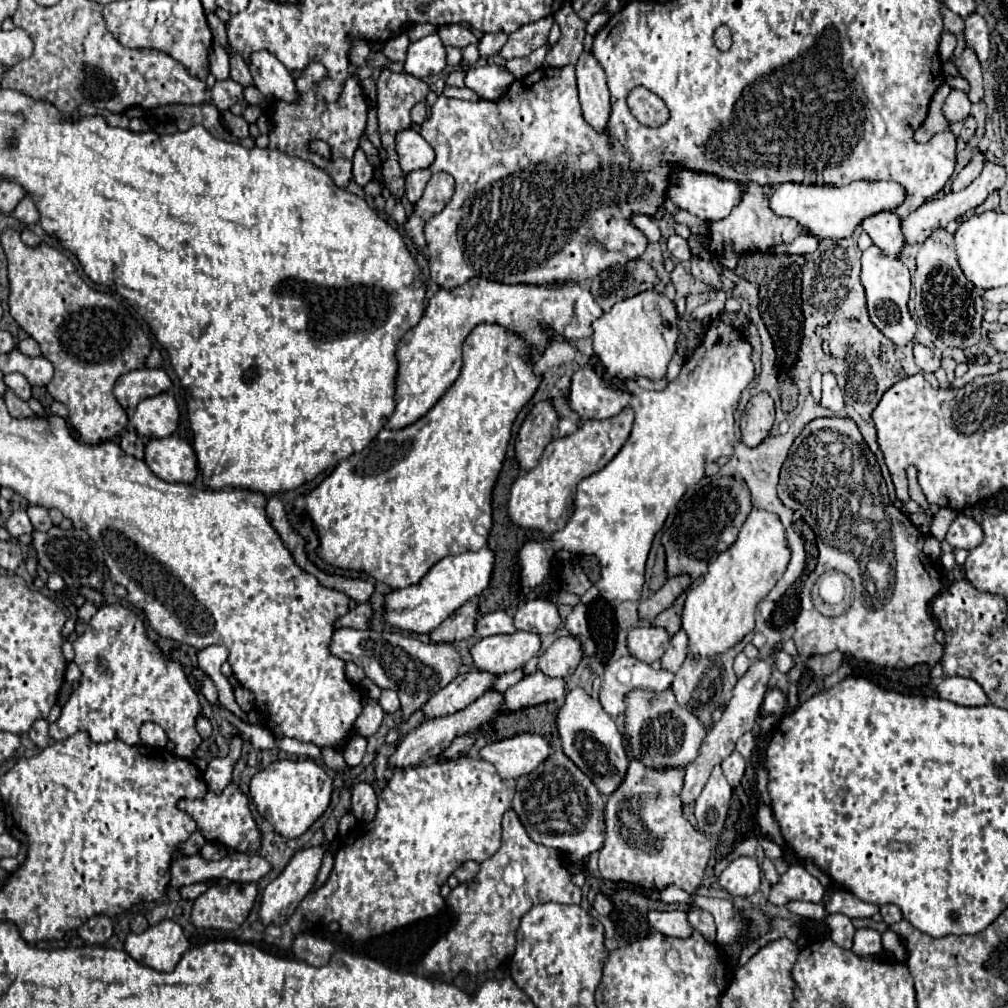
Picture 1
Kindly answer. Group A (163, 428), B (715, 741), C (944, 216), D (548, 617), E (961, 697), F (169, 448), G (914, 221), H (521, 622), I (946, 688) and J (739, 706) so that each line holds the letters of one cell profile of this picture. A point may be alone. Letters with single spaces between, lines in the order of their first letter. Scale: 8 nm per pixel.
A
B J
C G
D H
E I
F

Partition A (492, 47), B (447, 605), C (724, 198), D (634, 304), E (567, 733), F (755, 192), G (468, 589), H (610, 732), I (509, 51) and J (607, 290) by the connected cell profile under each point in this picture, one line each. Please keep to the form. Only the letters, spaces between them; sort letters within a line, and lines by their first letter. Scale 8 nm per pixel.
A
B G
C
D
E H
F
I
J

